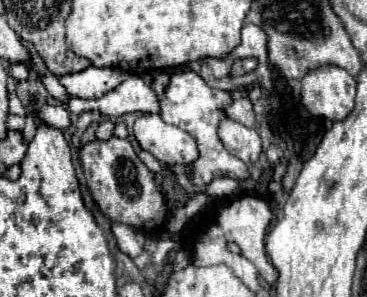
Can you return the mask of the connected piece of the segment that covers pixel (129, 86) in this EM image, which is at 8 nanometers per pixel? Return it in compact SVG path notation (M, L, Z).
M130 74L120 86L106 92L100 98L78 98L70 96L66 106L72 114L80 116L82 112L98 110L102 116L122 116L128 112L142 112L142 114L158 114L160 104L158 98L152 94L150 86L136 74Z

